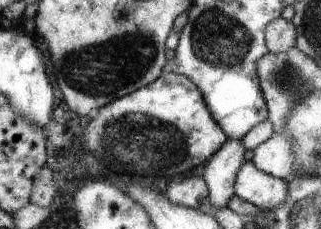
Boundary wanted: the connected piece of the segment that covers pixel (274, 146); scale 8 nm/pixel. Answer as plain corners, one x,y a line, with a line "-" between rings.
279,130
253,151
251,162
266,175
283,180
292,171
293,160
294,156
290,153
290,138
284,130

